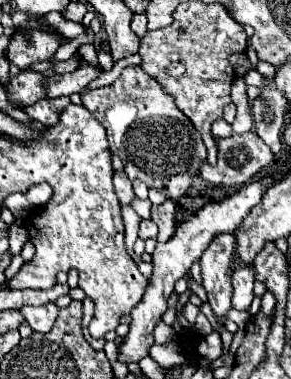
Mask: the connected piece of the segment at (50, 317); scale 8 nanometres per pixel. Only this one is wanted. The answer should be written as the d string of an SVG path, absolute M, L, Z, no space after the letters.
M49 302L47 306L23 306L19 312L35 332L49 332L57 318L57 306L53 302Z

